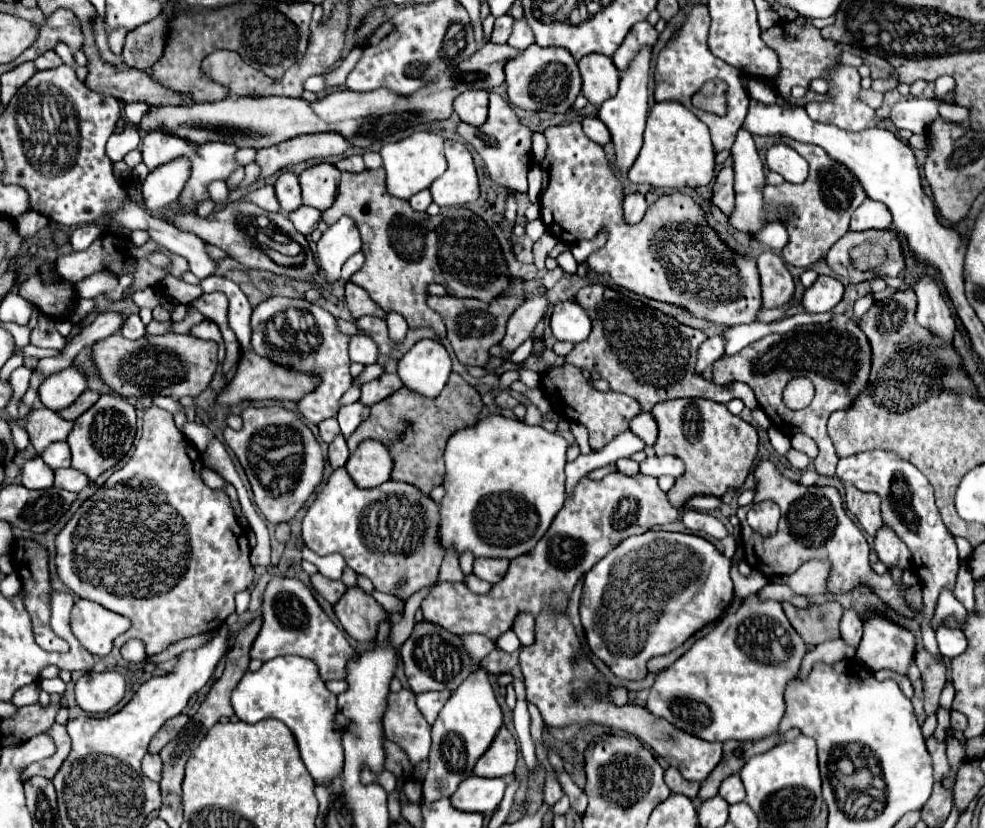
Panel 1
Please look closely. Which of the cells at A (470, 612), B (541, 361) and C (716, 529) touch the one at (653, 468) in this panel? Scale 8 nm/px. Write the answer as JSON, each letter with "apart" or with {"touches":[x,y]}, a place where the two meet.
{"A":{"touches":[648,474]},"B":"apart","C":"apart"}

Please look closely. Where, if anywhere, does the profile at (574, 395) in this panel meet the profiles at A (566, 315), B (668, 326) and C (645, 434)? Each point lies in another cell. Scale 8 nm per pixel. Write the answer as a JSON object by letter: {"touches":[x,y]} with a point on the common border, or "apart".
{"A":"apart","B":{"touches":[629,396]},"C":{"touches":[631,419]}}

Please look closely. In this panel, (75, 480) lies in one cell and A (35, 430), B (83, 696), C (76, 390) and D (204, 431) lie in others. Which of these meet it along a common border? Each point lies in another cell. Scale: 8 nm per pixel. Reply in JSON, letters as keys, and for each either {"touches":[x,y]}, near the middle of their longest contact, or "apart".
{"A":"apart","B":"apart","C":"apart","D":"apart"}

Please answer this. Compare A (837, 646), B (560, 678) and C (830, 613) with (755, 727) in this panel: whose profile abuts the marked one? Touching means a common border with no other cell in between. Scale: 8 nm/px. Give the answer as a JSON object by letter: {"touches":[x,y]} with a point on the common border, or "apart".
{"A":{"touches":[802,660]},"B":{"touches":[680,728]},"C":{"touches":[793,626]}}

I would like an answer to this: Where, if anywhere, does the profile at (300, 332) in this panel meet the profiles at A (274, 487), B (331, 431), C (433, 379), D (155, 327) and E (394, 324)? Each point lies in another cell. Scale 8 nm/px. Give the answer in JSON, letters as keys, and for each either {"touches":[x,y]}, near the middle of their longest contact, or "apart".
{"A":{"touches":[300,417]},"B":{"touches":[326,418]},"C":"apart","D":"apart","E":"apart"}

